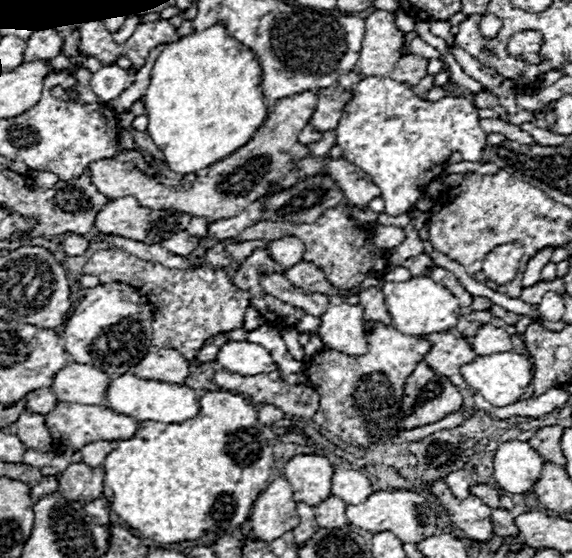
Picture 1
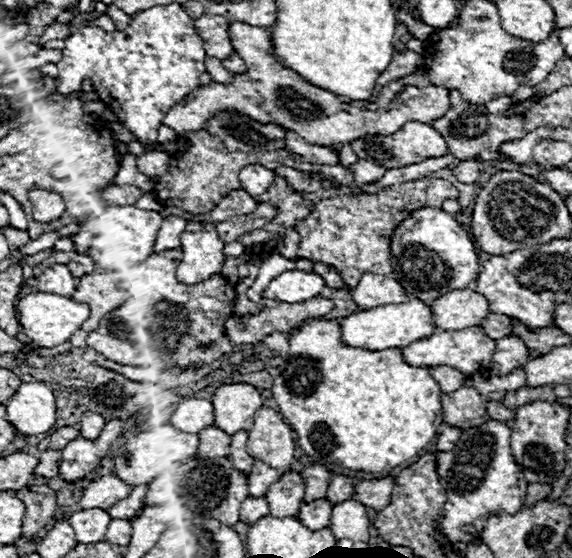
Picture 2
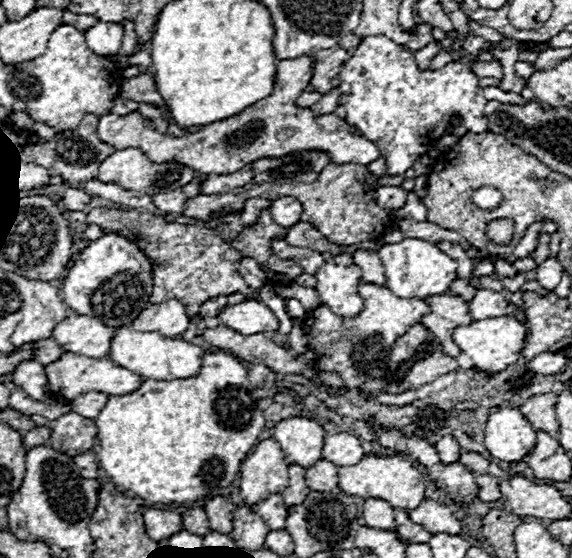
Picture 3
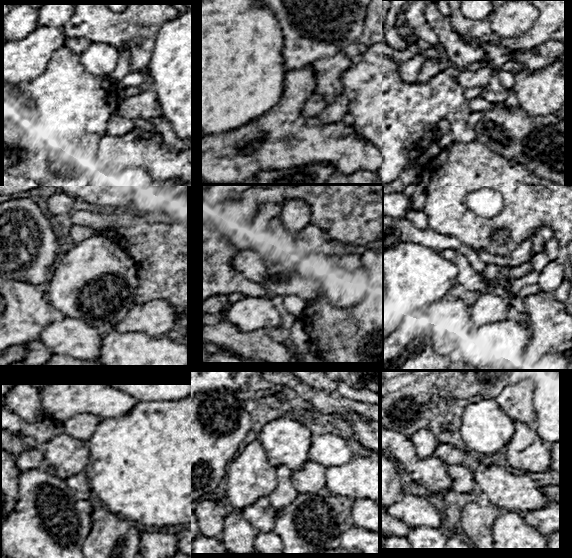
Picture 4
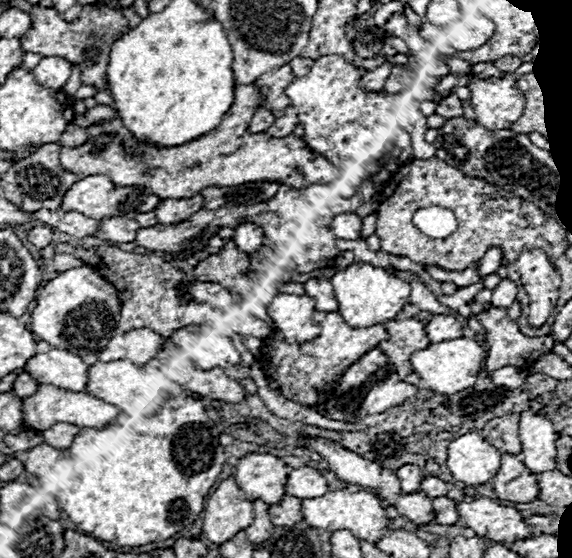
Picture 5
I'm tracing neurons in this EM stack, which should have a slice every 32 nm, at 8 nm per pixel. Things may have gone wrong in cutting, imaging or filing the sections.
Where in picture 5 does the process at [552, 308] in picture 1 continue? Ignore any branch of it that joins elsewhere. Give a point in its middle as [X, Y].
[505, 294]

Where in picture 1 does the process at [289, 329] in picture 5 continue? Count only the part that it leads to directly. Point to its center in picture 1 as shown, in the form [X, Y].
[341, 327]

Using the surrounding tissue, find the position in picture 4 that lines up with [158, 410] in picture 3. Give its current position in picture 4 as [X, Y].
[149, 430]

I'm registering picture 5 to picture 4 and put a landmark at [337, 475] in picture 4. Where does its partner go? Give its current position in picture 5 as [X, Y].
[312, 506]

